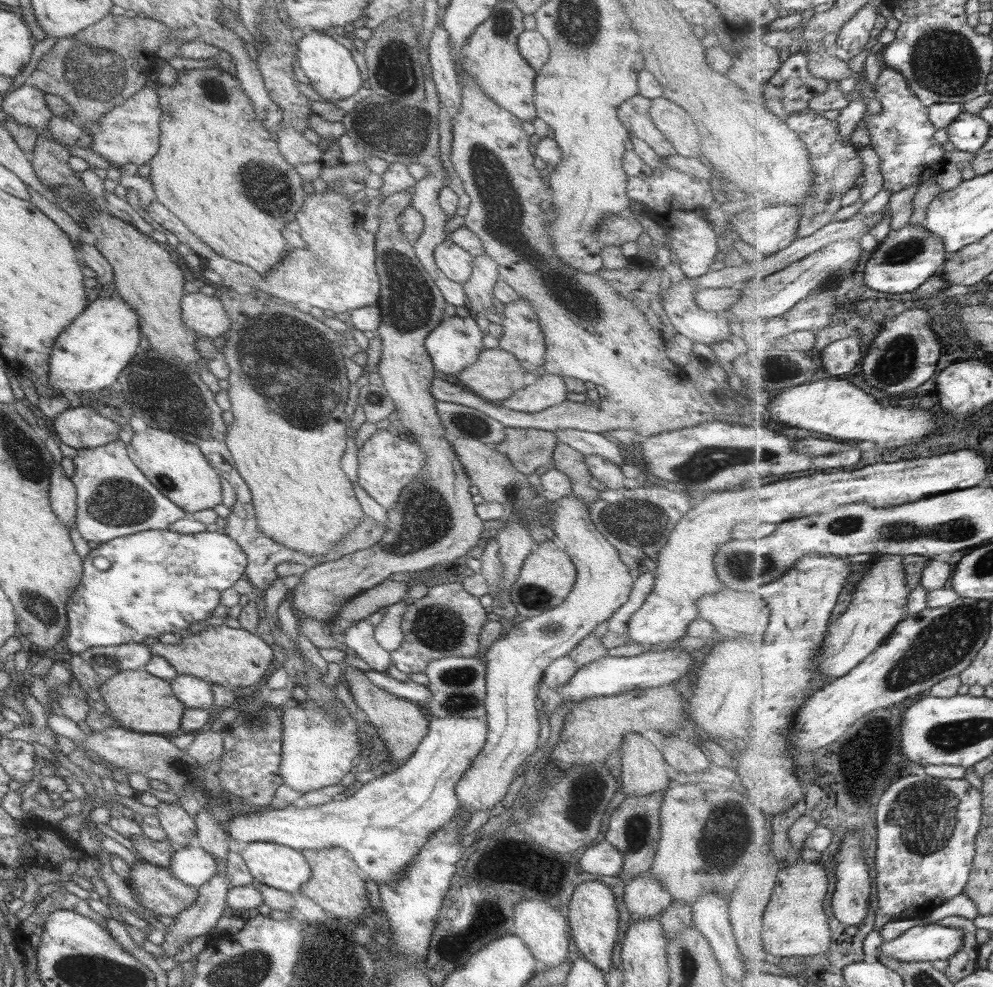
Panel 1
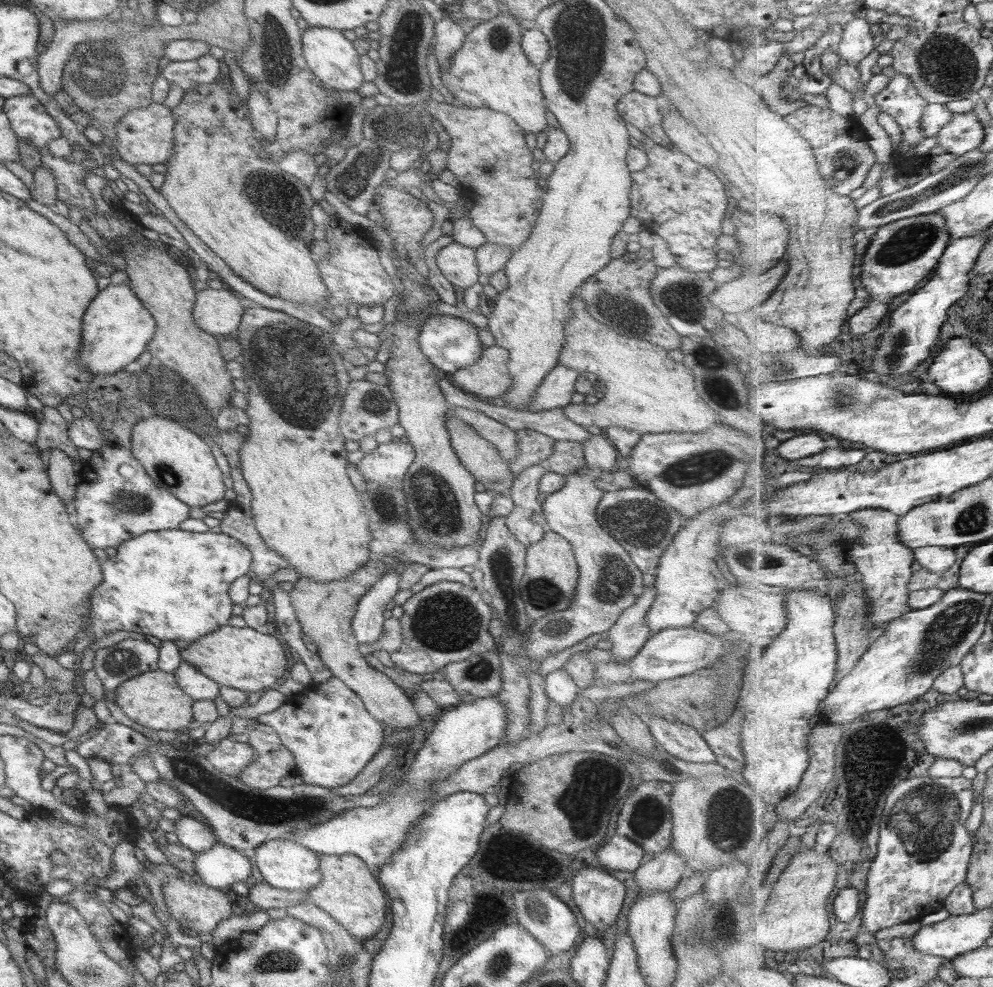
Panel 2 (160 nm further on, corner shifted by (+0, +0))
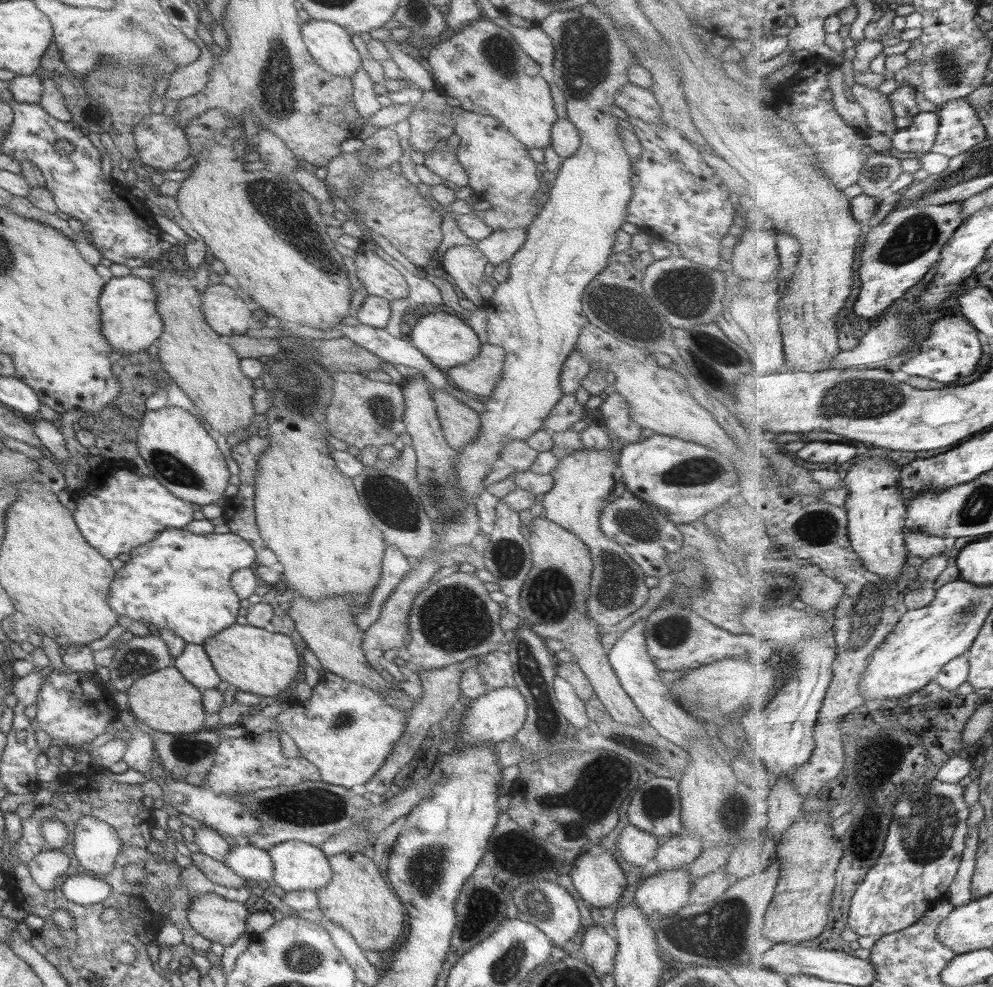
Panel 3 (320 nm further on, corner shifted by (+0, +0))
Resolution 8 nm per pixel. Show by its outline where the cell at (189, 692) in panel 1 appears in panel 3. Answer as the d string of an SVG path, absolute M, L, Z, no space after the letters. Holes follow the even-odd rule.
M186 642L183 650L174 658L172 665L184 679L201 692L205 689L216 688L220 681L201 645Z

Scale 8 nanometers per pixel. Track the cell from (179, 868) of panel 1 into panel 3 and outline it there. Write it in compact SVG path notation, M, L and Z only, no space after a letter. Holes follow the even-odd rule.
M231 842L229 853L225 855L221 864L245 881L270 882L273 875L273 866L267 851L249 844Z

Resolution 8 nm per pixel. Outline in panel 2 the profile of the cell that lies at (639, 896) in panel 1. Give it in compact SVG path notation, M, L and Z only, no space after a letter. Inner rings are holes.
M669 847L650 859L646 858L633 872L632 878L639 888L639 895L653 892L671 892L680 879L688 877L690 870L683 858Z

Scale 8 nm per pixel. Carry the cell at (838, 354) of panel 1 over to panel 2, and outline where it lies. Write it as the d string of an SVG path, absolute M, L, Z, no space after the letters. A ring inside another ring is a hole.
M943 213L922 214L886 224L873 235L861 265L861 282L870 299L849 322L855 334L861 336L879 327L879 322L891 309L891 300L899 294L915 290L919 282L923 282L937 268L952 238L946 222Z

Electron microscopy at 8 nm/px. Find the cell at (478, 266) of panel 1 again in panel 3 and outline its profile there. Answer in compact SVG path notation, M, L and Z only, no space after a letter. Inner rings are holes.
M525 227L492 231L489 236L478 240L475 246L486 256L488 262L495 266L513 256L513 253L523 244L525 233Z

